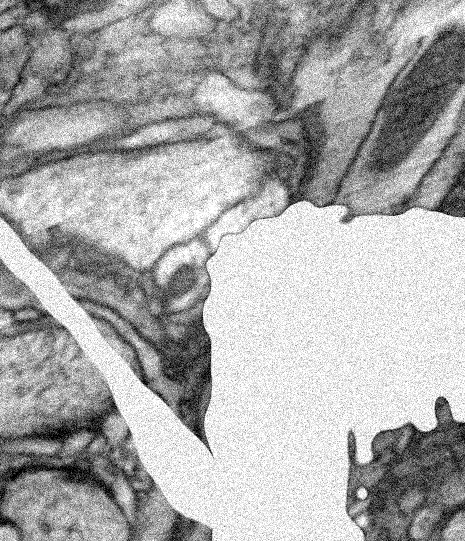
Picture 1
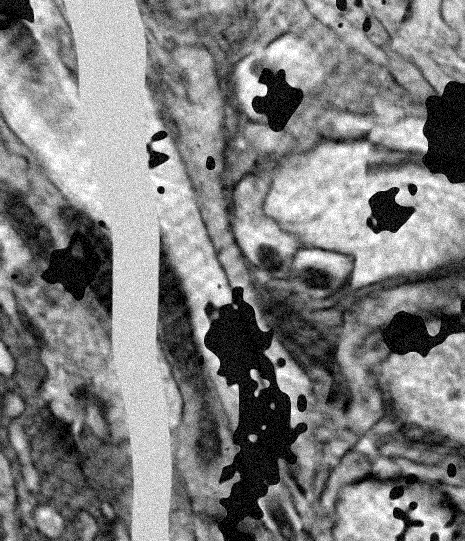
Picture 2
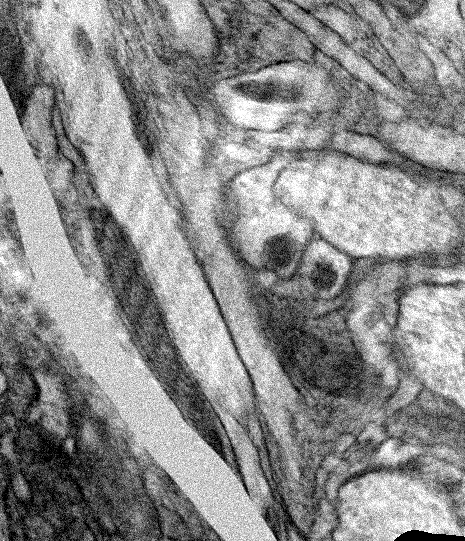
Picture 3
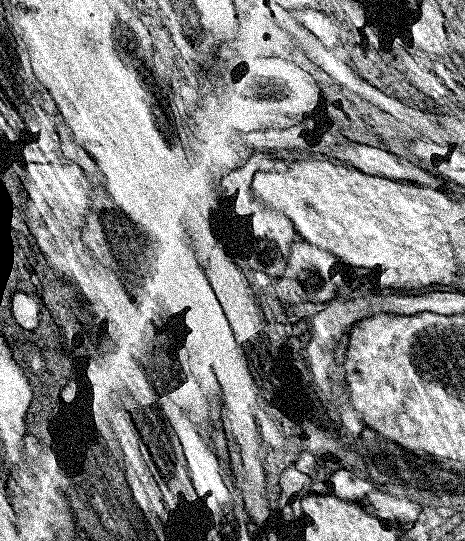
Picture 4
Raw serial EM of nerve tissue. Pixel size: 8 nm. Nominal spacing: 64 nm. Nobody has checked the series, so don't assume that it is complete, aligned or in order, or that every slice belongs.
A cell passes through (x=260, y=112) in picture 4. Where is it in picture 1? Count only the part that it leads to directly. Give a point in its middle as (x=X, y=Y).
(x=250, y=112)

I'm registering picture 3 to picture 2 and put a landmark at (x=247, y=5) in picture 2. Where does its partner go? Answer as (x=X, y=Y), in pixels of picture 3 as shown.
(x=221, y=32)

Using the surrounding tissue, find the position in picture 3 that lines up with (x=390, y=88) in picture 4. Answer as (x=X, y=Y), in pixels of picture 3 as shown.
(x=397, y=74)

